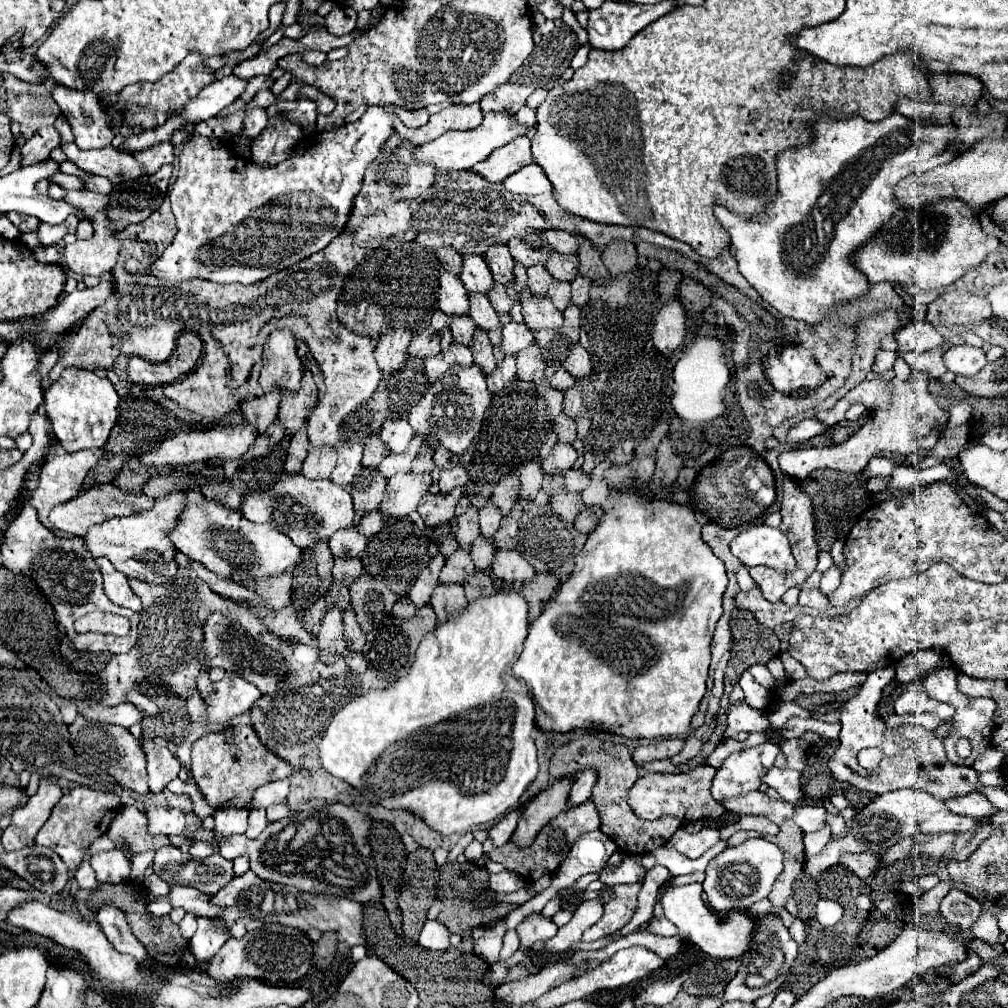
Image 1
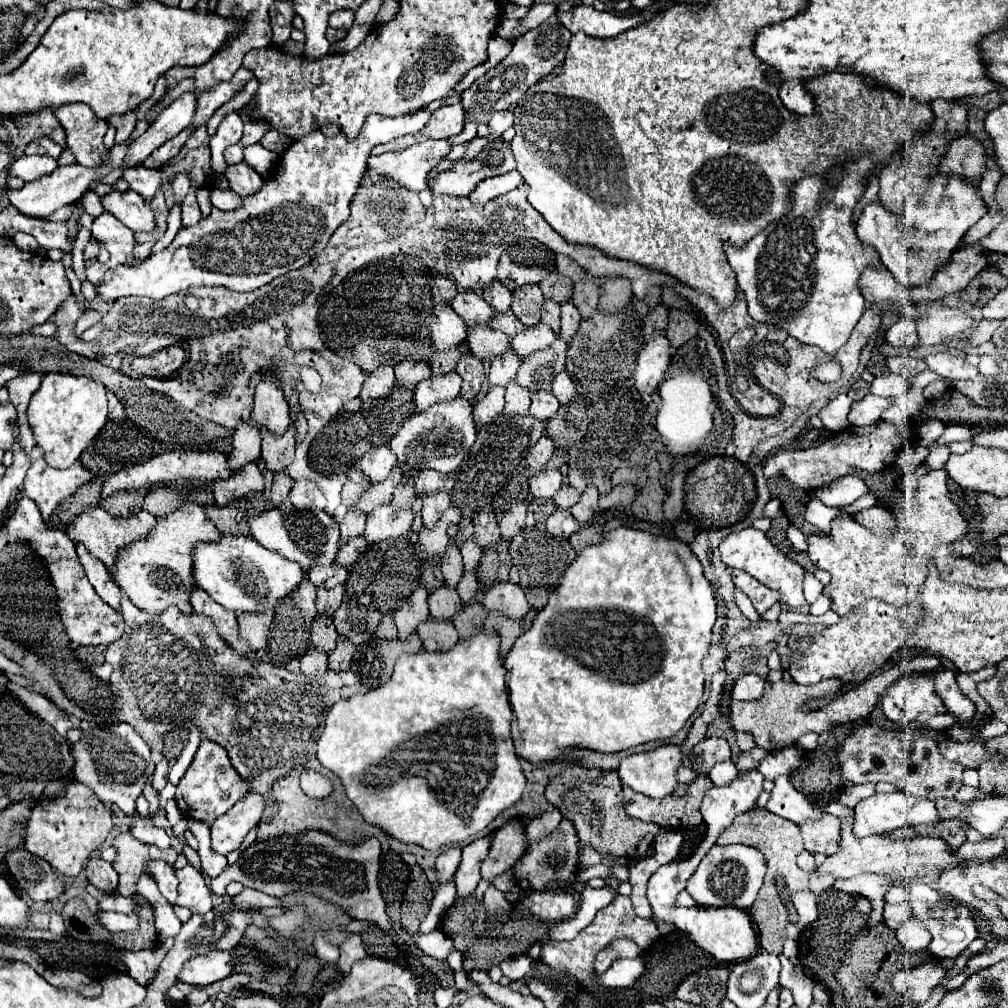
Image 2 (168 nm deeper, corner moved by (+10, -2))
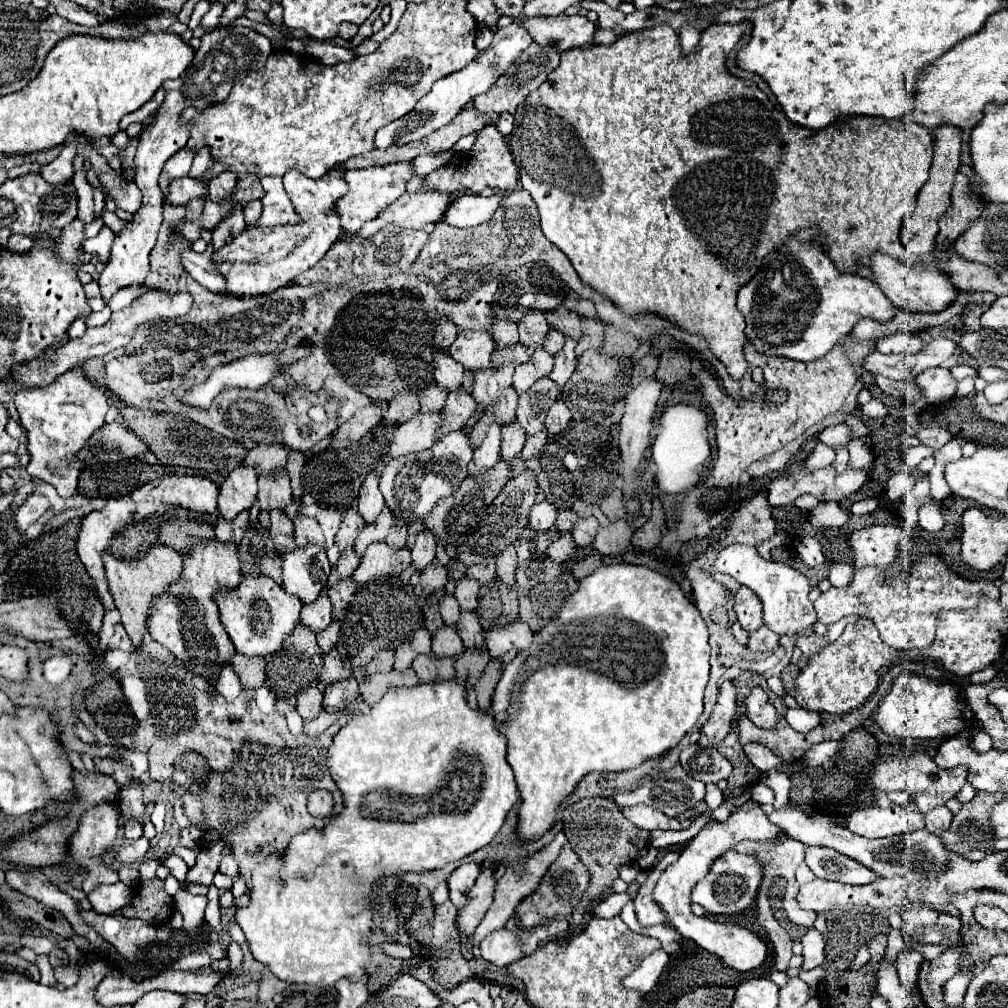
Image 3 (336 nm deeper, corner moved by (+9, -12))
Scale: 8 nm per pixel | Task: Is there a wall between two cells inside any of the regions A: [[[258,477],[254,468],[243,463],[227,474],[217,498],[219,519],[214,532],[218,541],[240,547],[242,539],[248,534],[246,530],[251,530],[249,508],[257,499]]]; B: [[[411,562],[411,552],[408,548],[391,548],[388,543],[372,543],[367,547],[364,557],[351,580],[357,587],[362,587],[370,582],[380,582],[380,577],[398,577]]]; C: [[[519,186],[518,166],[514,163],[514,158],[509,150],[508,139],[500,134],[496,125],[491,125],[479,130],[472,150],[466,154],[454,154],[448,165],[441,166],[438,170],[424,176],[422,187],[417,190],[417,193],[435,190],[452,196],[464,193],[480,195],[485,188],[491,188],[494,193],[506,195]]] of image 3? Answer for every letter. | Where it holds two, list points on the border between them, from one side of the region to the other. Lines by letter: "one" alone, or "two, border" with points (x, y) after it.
A: two, border (248, 510), (243, 509), (231, 520), (219, 518)
B: one
C: one

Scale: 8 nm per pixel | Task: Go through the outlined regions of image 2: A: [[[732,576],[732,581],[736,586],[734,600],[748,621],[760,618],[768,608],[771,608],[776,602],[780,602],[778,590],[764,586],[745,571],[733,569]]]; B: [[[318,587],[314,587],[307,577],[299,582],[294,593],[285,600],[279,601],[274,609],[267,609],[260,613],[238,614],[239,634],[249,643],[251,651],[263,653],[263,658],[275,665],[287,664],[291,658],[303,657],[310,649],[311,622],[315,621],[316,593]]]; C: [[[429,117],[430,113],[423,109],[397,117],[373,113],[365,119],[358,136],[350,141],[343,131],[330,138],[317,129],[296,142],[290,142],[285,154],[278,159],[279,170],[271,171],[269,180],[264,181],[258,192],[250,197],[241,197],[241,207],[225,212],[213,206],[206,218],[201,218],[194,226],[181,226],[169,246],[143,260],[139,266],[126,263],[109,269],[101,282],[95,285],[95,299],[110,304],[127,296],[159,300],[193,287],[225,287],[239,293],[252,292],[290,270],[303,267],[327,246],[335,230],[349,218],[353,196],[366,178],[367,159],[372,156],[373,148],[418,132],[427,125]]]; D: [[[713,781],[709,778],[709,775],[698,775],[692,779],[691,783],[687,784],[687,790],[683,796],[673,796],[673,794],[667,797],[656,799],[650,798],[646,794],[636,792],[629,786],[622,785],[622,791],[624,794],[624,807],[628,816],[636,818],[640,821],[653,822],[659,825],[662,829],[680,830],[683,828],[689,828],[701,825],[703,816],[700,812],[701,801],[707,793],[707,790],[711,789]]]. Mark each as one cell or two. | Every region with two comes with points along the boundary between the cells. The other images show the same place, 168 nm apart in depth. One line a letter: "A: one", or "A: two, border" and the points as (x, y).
A: two, border (736, 588), (738, 587), (750, 600), (760, 615)
B: two, border (274, 609), (267, 640), (262, 652)
C: one
D: one

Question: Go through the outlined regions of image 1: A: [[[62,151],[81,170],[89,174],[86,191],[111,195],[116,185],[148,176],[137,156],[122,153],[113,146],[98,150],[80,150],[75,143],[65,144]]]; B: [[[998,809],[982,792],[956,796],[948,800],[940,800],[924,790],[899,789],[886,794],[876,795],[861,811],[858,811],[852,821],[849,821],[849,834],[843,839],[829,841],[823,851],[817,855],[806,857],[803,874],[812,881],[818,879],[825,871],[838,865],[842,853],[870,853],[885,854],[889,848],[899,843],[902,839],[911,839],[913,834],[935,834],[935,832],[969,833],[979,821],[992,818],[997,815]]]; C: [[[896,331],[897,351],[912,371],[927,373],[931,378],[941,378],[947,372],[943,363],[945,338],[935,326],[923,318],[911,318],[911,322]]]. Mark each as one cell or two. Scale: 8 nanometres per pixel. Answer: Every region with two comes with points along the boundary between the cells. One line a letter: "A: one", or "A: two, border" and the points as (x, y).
A: two, border (89, 176), (91, 174), (103, 176), (114, 186)
B: two, border (944, 801), (950, 811), (975, 819)
C: two, border (938, 348), (923, 352), (906, 351), (899, 354)

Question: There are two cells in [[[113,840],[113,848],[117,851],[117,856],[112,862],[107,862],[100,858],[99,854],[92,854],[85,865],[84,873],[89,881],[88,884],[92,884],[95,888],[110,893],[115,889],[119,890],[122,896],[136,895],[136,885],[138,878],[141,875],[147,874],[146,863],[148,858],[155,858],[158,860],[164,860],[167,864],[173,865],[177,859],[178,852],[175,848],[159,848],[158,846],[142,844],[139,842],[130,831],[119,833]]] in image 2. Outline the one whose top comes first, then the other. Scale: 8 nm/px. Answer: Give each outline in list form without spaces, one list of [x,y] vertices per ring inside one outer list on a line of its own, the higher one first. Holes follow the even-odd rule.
[[[130,831],[119,833],[114,839],[112,846],[117,851],[117,856],[112,865],[118,874],[118,890],[122,896],[136,895],[138,878],[147,874],[148,858],[164,860],[167,864],[173,865],[178,857],[175,848],[162,849],[142,844]]]
[[[95,853],[88,859],[84,868],[88,884],[106,893],[118,889],[118,874],[113,869],[112,862],[103,860],[99,854]]]

